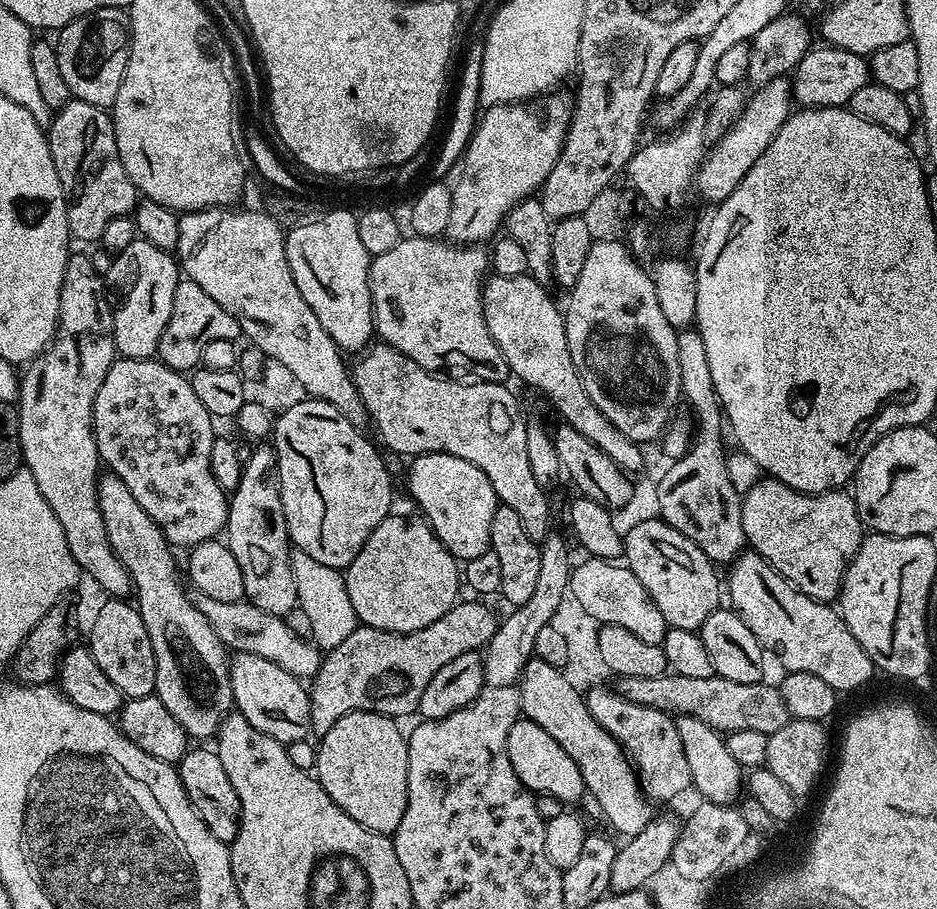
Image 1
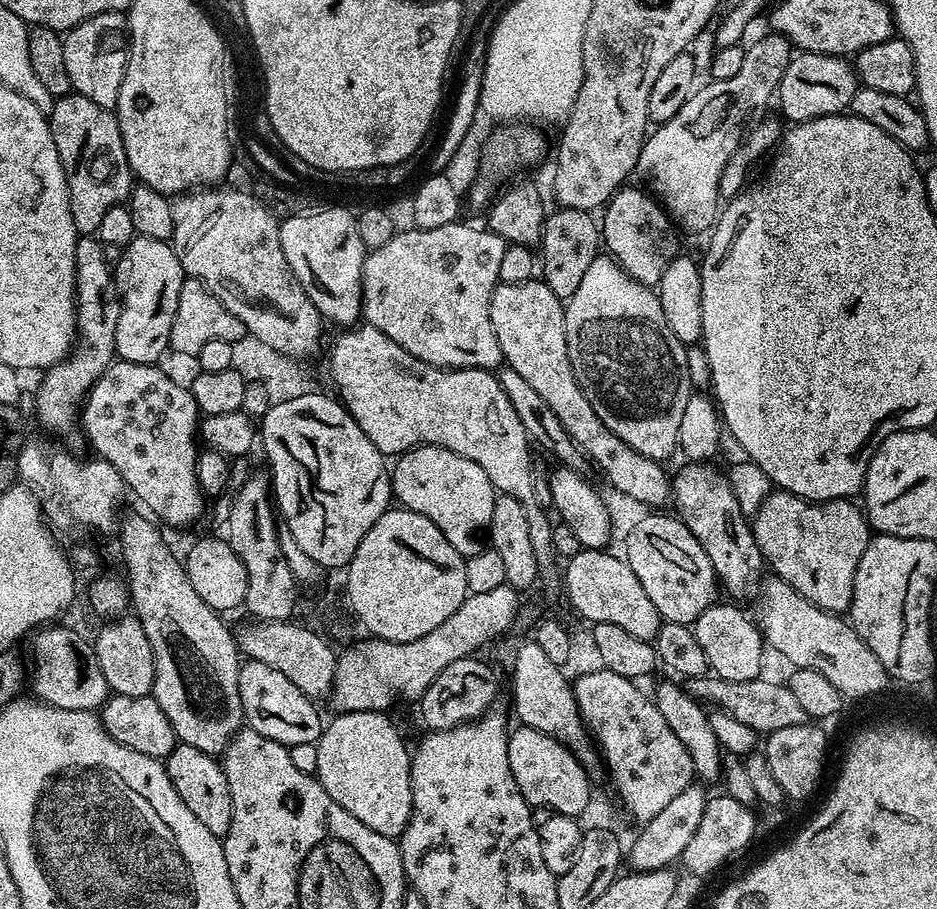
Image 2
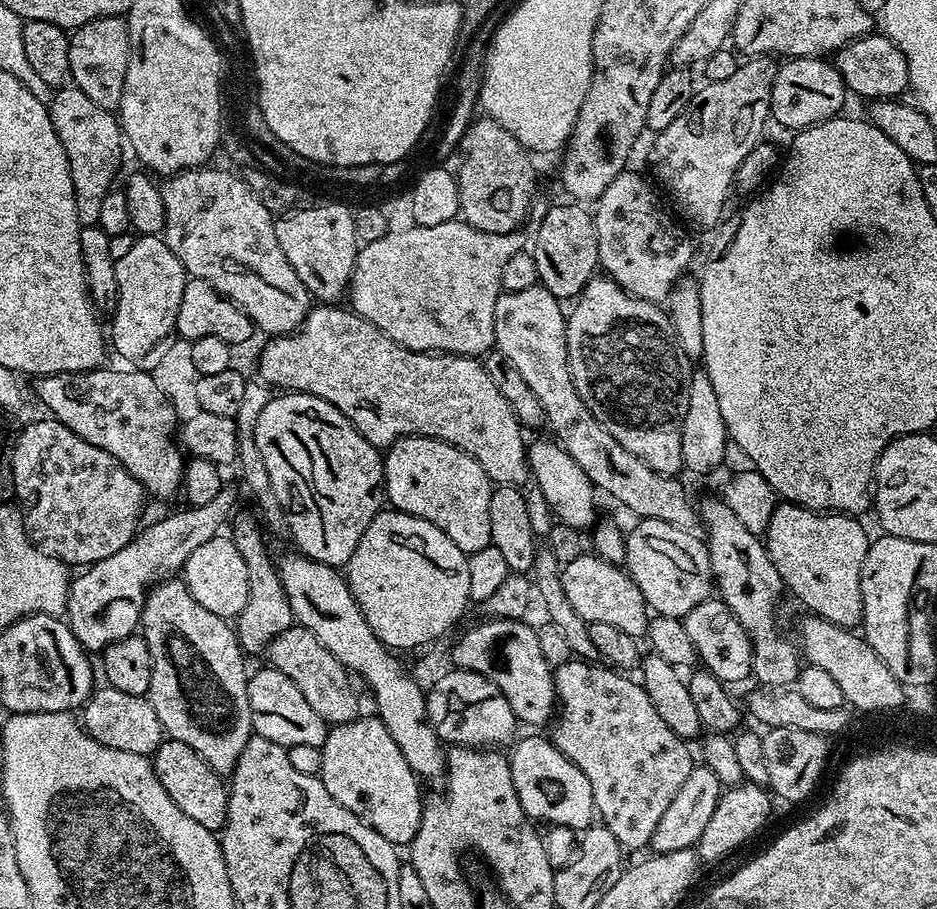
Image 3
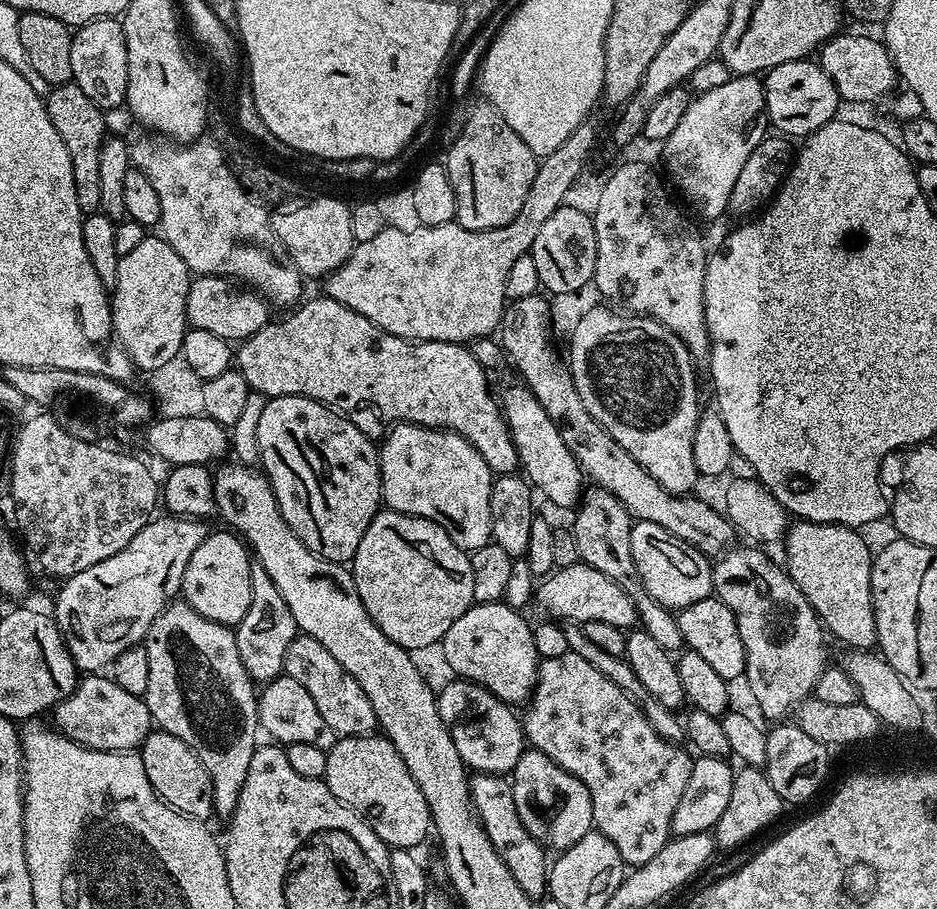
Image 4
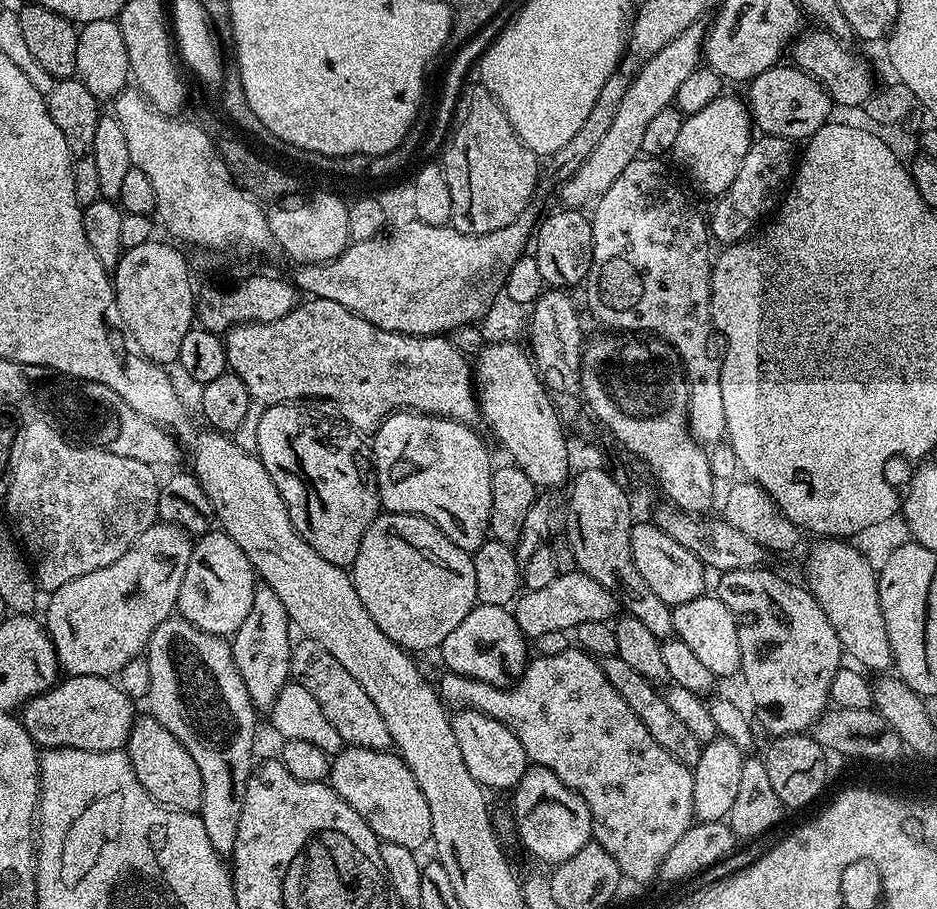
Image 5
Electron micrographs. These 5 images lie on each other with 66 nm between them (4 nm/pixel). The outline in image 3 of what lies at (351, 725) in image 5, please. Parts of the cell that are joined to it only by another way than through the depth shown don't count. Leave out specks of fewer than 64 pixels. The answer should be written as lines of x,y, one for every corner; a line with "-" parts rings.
293,626
278,634
266,649
267,663
273,668
282,670
294,686
298,686
298,691
310,702
312,709
318,713
330,726
345,724
357,719
361,715
360,700
356,697
356,692
352,689
353,677
322,642
318,642
316,635
309,628

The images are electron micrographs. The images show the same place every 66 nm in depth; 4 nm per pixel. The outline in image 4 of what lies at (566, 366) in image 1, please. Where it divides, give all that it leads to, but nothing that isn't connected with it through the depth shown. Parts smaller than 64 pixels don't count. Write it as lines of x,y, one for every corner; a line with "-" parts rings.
537,294
530,298
518,298
505,307
504,319
498,327
498,339
506,353
510,364
520,371
523,387
530,389
534,398
550,414
550,418
560,428
562,442
574,454
580,463
580,471
595,487
605,488
626,509
633,521
646,524
657,524
662,530
670,530
674,538
682,538
690,546
694,546
703,556
719,557
733,547
738,533
732,523
719,507
711,508
704,500
695,500
695,495
675,496
659,484
582,406
582,398
578,398
578,390
572,381
572,373
568,371
565,361
556,353
552,345
552,312

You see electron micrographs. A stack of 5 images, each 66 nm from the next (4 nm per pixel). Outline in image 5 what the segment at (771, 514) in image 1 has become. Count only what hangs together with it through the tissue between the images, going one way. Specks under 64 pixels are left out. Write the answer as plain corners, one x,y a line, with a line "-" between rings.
820,538
808,552
808,581
806,587
812,597
822,606
826,618
830,618
830,626
834,626
834,634
838,634
838,642
845,657
853,656
855,663
869,673
884,674
893,667
890,638
886,635
886,618
882,618
882,606
878,602
878,575
875,567
868,565
868,560
855,548
855,543
844,538

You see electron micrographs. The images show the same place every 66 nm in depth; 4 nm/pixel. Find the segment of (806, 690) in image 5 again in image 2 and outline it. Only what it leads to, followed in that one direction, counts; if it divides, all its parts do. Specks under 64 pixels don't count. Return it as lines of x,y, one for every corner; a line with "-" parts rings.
685,463
685,468
677,476
671,477
671,507
675,515
698,538
702,550
706,550
706,558
710,558
710,566
714,566
717,581
732,596
748,596
752,592
752,584
759,585
762,580
760,571
765,571
764,556
754,542
752,525
749,517
742,514
742,506
738,506
738,498
734,498
734,490
730,490
730,482
723,471
719,472
715,463

